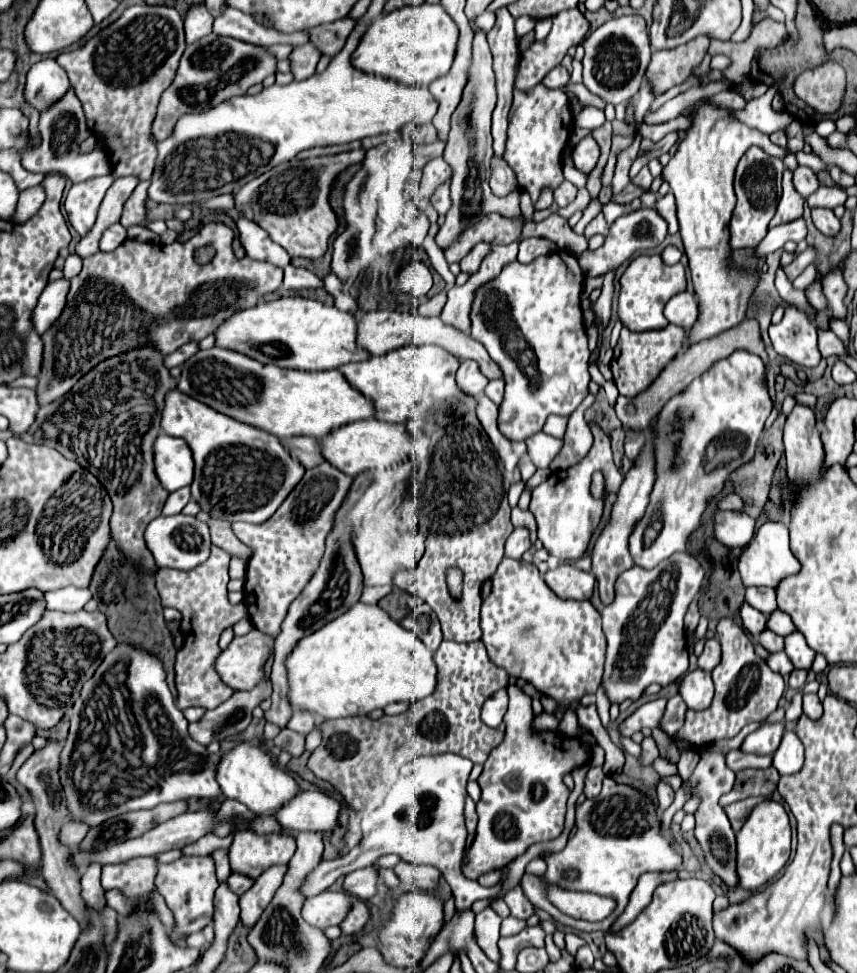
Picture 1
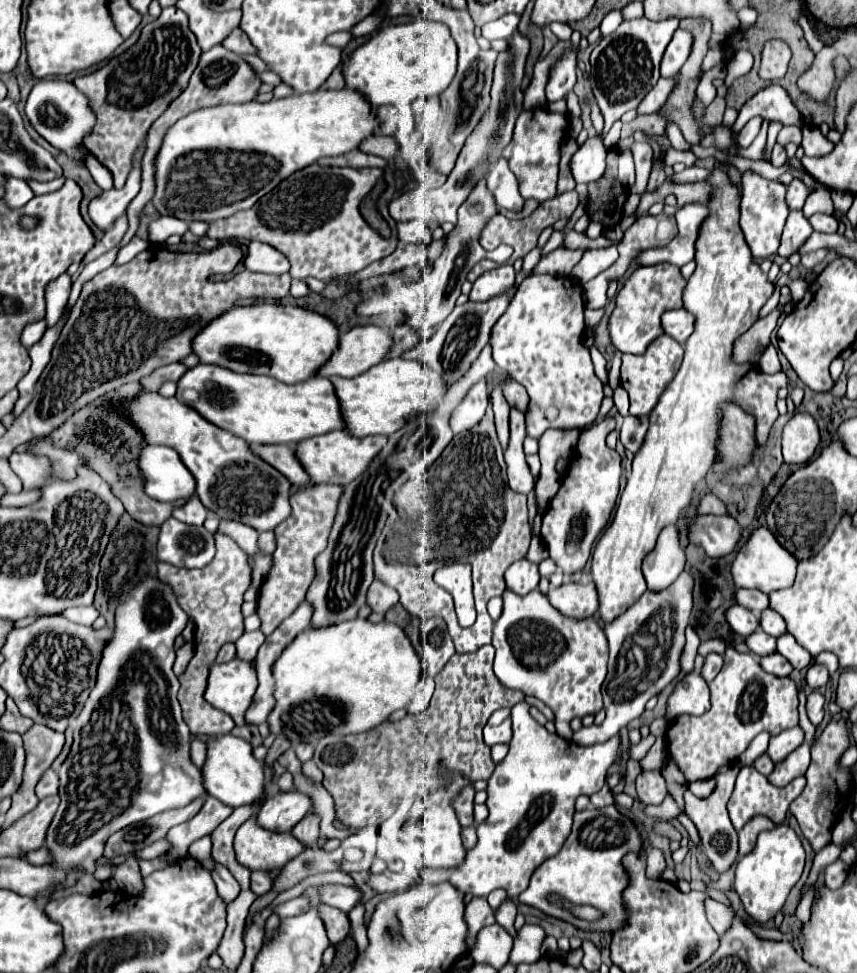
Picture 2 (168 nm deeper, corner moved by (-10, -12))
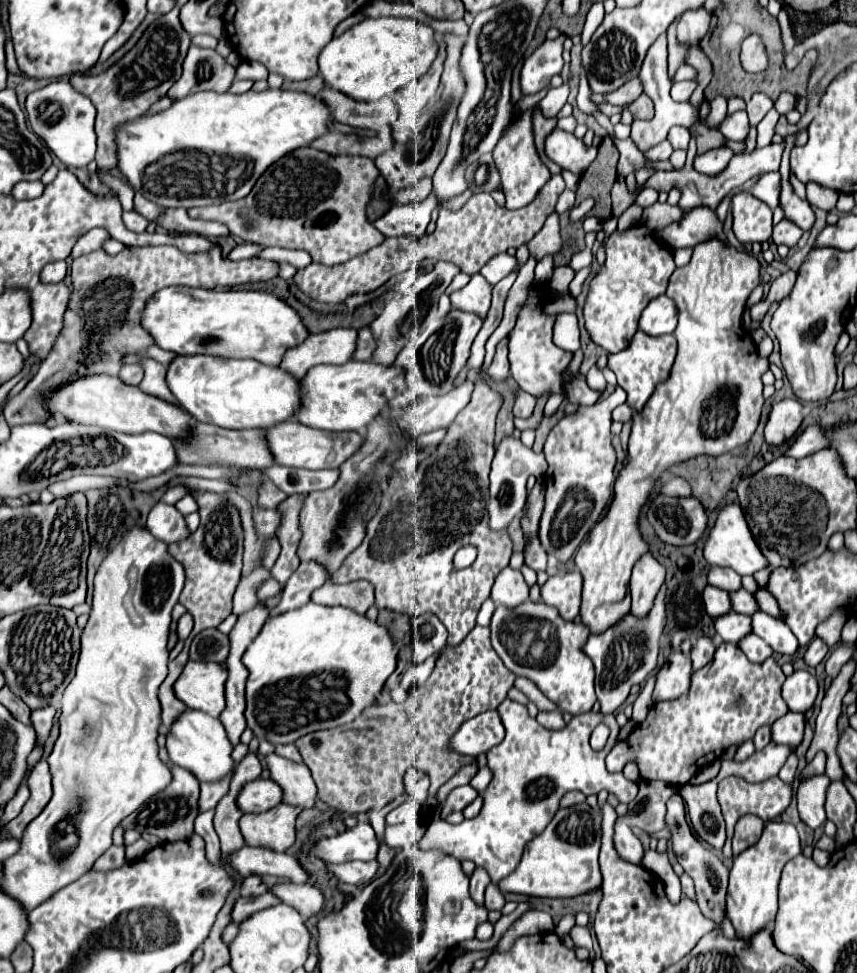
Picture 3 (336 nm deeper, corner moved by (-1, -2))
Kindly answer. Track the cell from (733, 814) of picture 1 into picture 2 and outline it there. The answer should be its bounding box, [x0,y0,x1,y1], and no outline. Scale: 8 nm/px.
[740,815,774,857]

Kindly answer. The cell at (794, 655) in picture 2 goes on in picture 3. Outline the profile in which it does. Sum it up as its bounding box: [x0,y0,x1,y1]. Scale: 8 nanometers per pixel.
[751,611,797,655]

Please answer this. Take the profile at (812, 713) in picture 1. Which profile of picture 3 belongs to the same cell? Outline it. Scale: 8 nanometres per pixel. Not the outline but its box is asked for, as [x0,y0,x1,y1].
[781,669,817,711]

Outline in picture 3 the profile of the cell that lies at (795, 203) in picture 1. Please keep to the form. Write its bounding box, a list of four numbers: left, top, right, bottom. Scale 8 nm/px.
[773,219,803,247]

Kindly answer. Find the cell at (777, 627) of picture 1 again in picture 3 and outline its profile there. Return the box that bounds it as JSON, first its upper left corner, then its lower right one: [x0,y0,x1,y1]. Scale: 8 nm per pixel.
[729,589,757,615]

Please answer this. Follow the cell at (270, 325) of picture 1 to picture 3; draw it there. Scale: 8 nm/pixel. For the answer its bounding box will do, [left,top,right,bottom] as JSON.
[141,287,307,365]

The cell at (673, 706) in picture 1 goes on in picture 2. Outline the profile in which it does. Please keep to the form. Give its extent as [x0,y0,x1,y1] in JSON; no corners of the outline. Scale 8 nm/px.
[636,769,668,805]

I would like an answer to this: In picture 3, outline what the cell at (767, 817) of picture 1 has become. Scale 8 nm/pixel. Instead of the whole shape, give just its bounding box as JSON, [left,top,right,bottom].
[725,821,801,943]

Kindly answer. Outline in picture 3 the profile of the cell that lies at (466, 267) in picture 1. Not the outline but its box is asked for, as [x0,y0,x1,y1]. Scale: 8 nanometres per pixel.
[451,273,491,319]

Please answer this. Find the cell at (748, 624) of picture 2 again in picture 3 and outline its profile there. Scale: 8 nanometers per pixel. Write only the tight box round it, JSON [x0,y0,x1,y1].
[703,585,731,617]

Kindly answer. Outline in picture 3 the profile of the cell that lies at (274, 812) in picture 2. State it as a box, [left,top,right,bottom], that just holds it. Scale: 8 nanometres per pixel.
[237,779,281,813]

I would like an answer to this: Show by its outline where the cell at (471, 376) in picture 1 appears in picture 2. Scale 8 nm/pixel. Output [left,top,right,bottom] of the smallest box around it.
[450,381,490,433]

